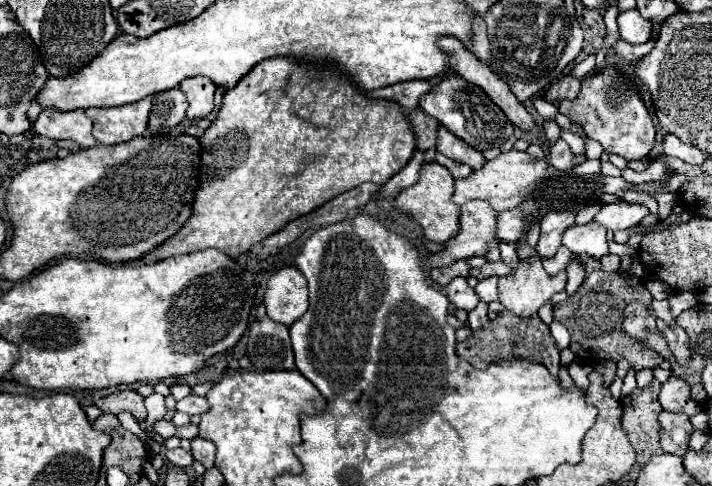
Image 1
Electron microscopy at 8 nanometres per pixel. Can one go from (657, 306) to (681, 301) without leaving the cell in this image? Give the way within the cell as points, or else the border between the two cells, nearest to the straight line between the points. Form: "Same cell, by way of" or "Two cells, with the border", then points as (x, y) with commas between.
Two cells, with the border (668, 299), (671, 307), (671, 314), (673, 320), (675, 320)

